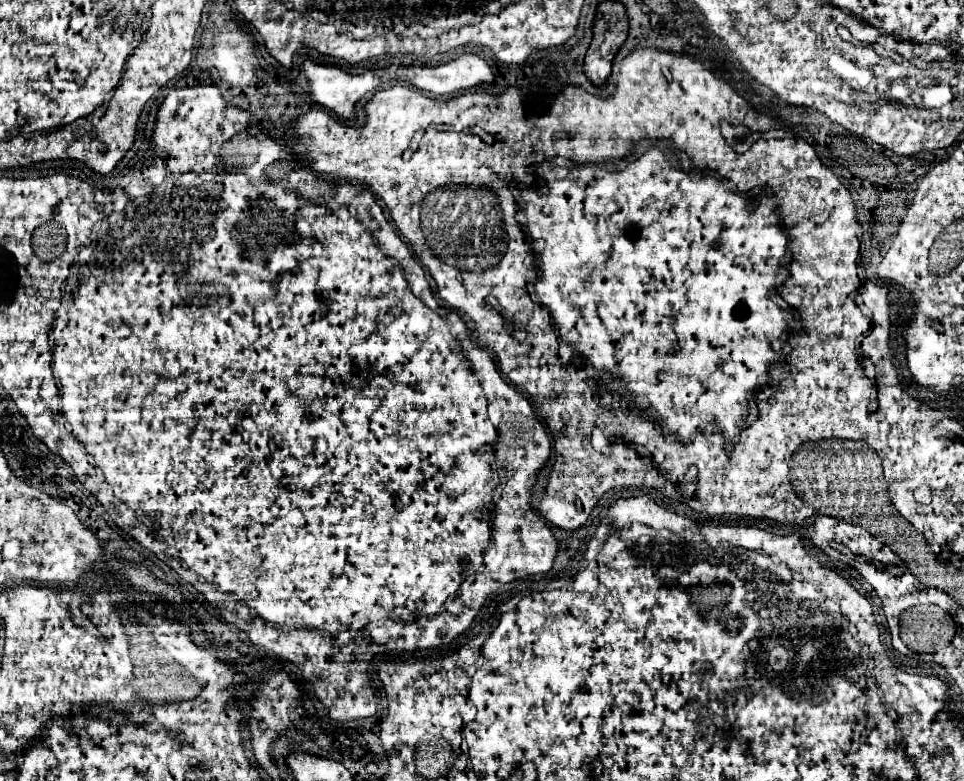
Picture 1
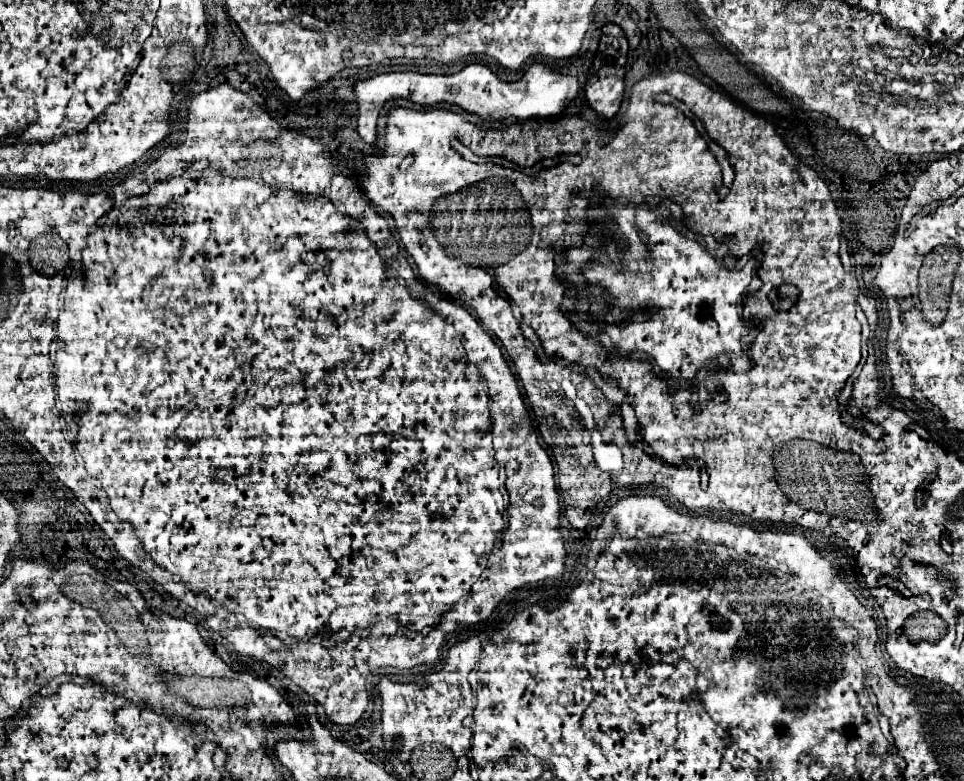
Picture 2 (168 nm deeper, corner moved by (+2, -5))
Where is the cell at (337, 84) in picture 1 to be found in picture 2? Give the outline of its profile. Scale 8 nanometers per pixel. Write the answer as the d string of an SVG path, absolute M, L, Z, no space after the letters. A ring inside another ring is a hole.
M469 64L463 70L449 74L449 76L419 74L419 72L387 72L387 74L377 74L373 78L359 80L353 84L353 92L357 98L355 100L357 102L357 132L371 146L375 144L377 114L381 106L385 104L385 100L391 100L391 98L411 98L413 102L421 106L429 106L437 102L451 102L491 120L501 120L509 116L515 116L519 120L529 120L529 118L559 116L565 110L565 106L575 98L577 90L579 86L577 86L575 76L557 74L543 64L533 64L519 82L511 82L511 84L497 78L487 66L481 66L481 64Z

